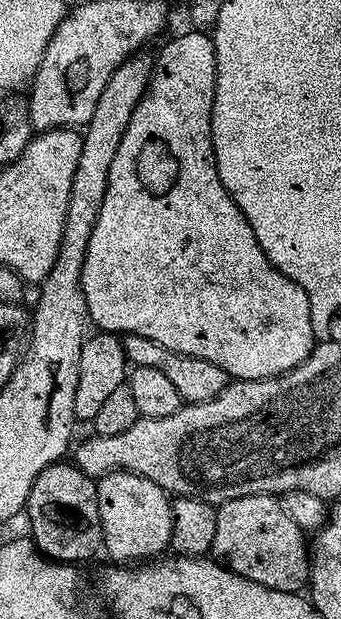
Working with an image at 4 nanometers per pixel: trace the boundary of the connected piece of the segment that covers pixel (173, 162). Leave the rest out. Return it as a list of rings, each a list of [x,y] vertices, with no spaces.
[[[201,30],[192,31],[171,37],[162,46],[161,53],[156,53],[149,87],[145,89],[143,99],[135,106],[131,122],[127,122],[127,130],[123,134],[123,142],[119,142],[119,150],[115,150],[115,162],[111,162],[107,194],[103,194],[103,210],[99,210],[99,218],[91,230],[91,242],[87,246],[87,258],[83,262],[83,298],[87,298],[90,321],[94,325],[97,323],[96,327],[102,332],[151,338],[151,342],[159,342],[159,346],[167,346],[167,350],[215,362],[215,366],[219,366],[233,380],[266,380],[272,376],[281,376],[292,368],[298,368],[312,354],[315,337],[309,313],[309,299],[303,286],[287,278],[287,274],[283,274],[265,257],[255,238],[255,230],[251,230],[251,222],[247,222],[243,210],[235,206],[231,194],[227,194],[223,182],[219,182],[211,134],[211,106],[215,98],[217,77],[215,46],[212,35]]]

